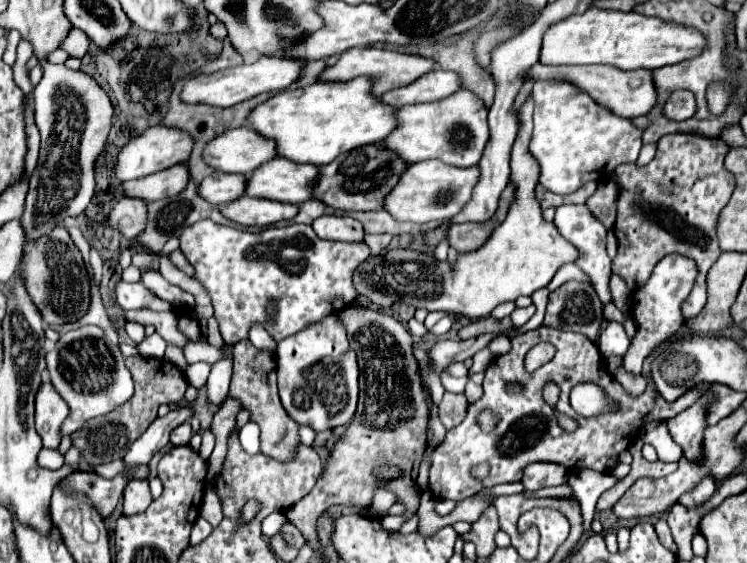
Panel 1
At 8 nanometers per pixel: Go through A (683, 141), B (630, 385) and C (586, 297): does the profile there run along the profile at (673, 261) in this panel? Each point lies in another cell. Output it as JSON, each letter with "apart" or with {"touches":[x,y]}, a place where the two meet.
{"A":{"touches":[691,287]},"B":{"touches":[630,373]},"C":"apart"}

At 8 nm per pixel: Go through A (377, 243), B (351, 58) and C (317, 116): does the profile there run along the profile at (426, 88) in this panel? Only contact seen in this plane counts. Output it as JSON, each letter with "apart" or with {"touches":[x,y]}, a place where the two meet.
{"A":"apart","B":{"touches":[409,83]},"C":{"touches":[385,103]}}

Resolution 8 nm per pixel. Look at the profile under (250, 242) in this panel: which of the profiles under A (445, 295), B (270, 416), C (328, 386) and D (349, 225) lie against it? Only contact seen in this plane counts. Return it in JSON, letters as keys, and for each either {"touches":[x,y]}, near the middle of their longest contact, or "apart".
{"A":{"touches":[360,264]},"B":{"touches":[239,341]},"C":{"touches":[306,328]},"D":{"touches":[332,240]}}

